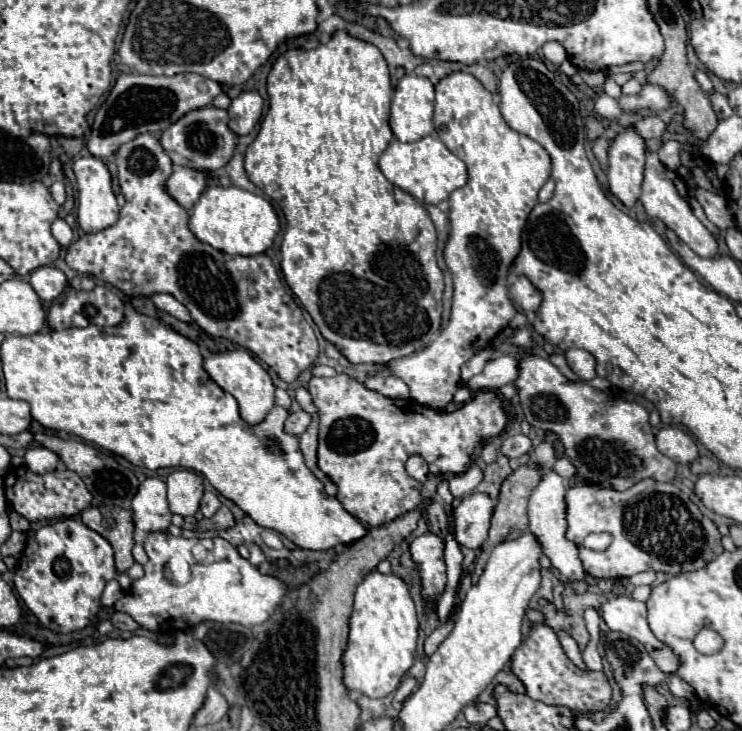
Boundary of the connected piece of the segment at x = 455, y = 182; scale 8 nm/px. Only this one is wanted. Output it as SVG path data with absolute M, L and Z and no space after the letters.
M434 133L414 143L402 143L394 137L388 149L380 157L380 171L392 185L400 187L402 191L410 193L412 197L428 205L438 205L440 201L448 199L450 193L466 185L468 179L464 161L460 161L450 149L446 149L446 145Z

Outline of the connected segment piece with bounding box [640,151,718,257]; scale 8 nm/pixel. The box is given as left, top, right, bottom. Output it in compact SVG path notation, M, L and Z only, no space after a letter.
M646 151L646 169L644 169L644 183L642 183L642 197L640 203L644 205L646 213L652 219L660 219L668 229L672 229L694 253L700 257L714 257L718 253L716 239L712 233L694 217L690 205L688 205L688 189L684 179L676 173L666 169L660 161L658 155L652 151Z

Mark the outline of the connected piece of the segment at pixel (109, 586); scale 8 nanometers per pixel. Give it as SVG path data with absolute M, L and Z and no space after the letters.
M112 579L112 581L108 581L106 583L106 589L104 589L104 593L102 593L102 605L114 605L120 597L122 597L122 587L118 585L118 581L116 579Z

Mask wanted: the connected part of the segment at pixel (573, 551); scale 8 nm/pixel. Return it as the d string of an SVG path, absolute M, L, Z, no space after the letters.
M546 471L538 483L538 487L530 495L530 505L528 505L528 517L530 517L530 533L536 537L536 541L542 545L544 555L550 559L552 567L560 571L564 577L572 581L582 581L584 579L584 569L582 563L578 561L578 547L572 541L566 541L566 481L554 471Z

